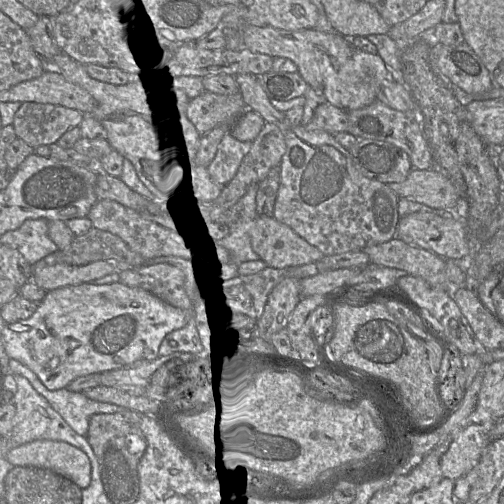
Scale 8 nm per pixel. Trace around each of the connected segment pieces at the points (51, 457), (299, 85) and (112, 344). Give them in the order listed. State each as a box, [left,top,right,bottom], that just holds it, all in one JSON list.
[[7,440,91,489],[257,72,308,101],[2,281,191,390]]

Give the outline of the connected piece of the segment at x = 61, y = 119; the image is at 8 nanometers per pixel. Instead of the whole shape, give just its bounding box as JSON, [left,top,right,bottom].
[12,101,84,148]

